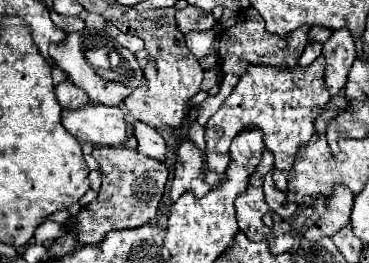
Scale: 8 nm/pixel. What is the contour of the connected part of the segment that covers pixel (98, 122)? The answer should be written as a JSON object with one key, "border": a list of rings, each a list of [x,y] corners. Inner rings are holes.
{"border":[[[88,104],[82,110],[66,110],[62,112],[62,124],[78,142],[88,142],[92,146],[122,146],[128,140],[128,124],[118,106]]]}

